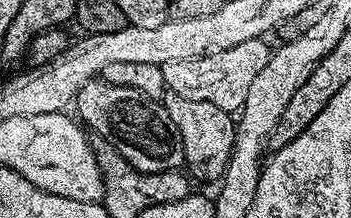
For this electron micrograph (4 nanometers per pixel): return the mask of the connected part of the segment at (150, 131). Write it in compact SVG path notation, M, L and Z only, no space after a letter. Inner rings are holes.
M96 78L75 97L73 108L79 111L78 119L94 135L108 140L137 171L173 172L184 167L185 146L181 146L181 134L177 126L173 126L169 110L165 110L160 101Z

